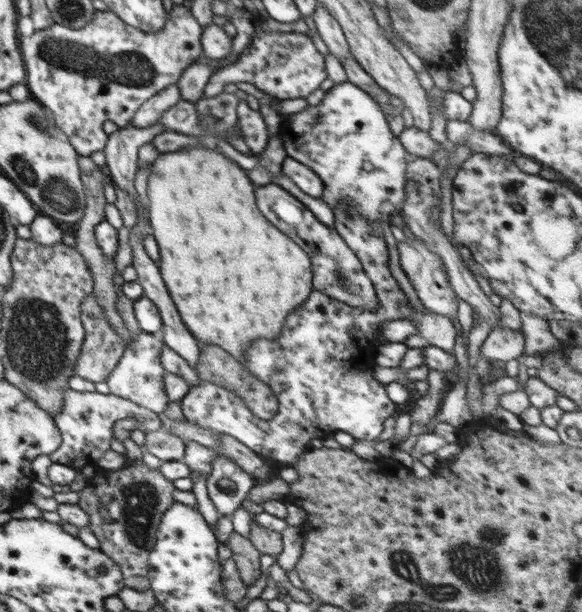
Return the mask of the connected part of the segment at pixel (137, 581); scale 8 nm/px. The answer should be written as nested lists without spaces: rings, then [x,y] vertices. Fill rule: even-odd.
[[[146,463],[133,464],[122,467],[120,470],[102,472],[98,468],[98,474],[86,480],[87,485],[78,492],[78,506],[88,513],[89,527],[99,540],[99,550],[112,559],[120,568],[126,587],[137,591],[145,591],[151,588],[149,581],[150,551],[156,542],[156,533],[160,519],[166,510],[175,502],[173,492],[177,489],[173,481],[169,481],[159,469],[150,469]]]

